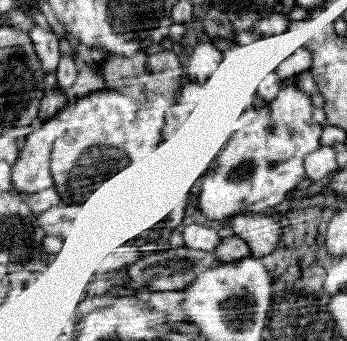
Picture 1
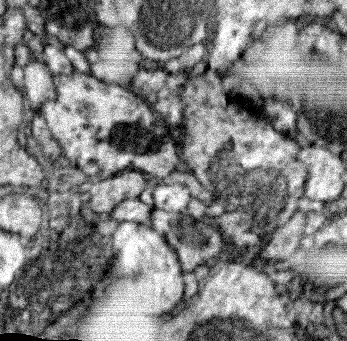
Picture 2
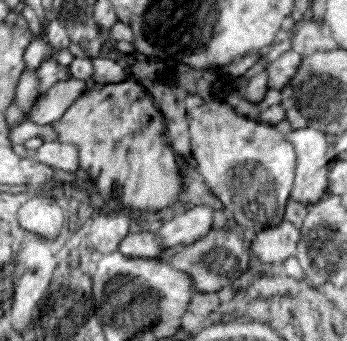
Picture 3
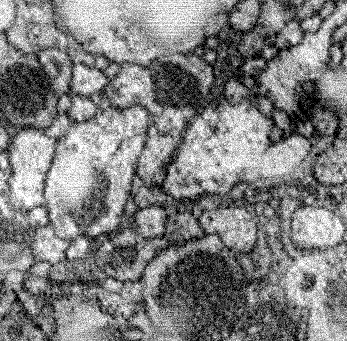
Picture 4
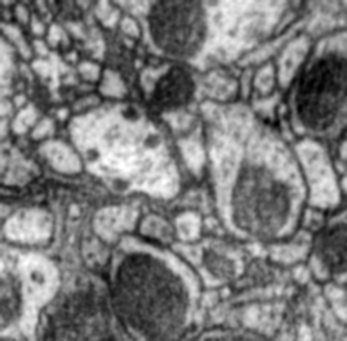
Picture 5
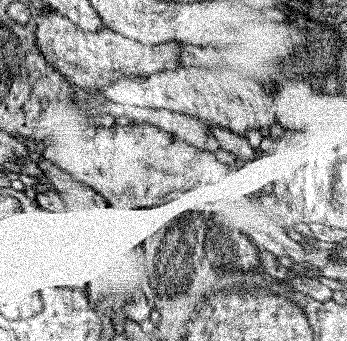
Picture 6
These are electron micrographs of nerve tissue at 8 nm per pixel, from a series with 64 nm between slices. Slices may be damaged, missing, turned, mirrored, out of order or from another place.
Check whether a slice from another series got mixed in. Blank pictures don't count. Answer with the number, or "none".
6

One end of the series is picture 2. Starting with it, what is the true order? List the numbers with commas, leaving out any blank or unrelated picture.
2, 1, 3, 5, 4

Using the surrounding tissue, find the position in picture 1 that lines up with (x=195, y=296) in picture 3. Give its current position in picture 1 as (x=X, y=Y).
(x=170, y=293)

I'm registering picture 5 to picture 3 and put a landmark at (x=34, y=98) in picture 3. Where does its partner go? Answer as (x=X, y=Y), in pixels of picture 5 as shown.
(x=41, y=89)

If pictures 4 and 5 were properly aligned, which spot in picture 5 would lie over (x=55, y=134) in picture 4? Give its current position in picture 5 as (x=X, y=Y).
(x=293, y=143)

